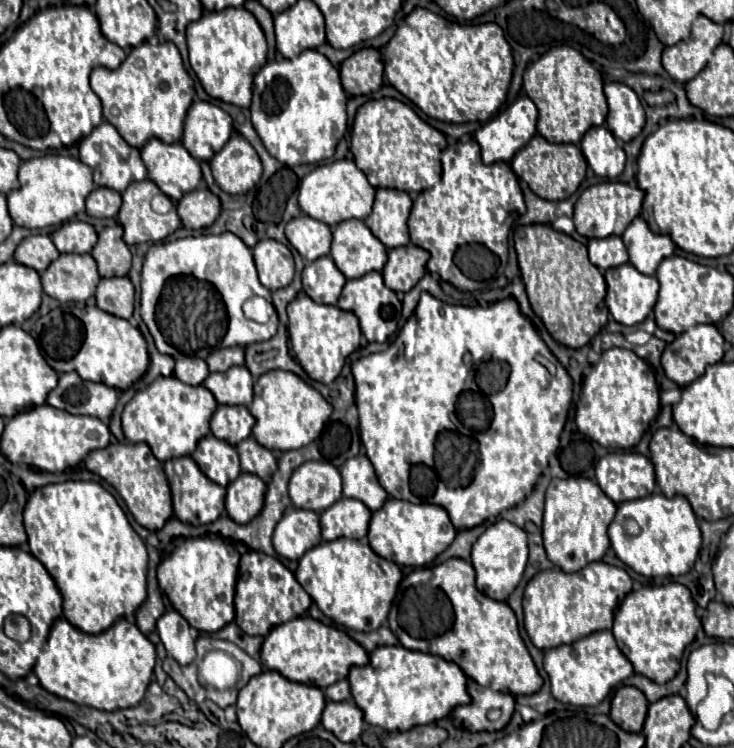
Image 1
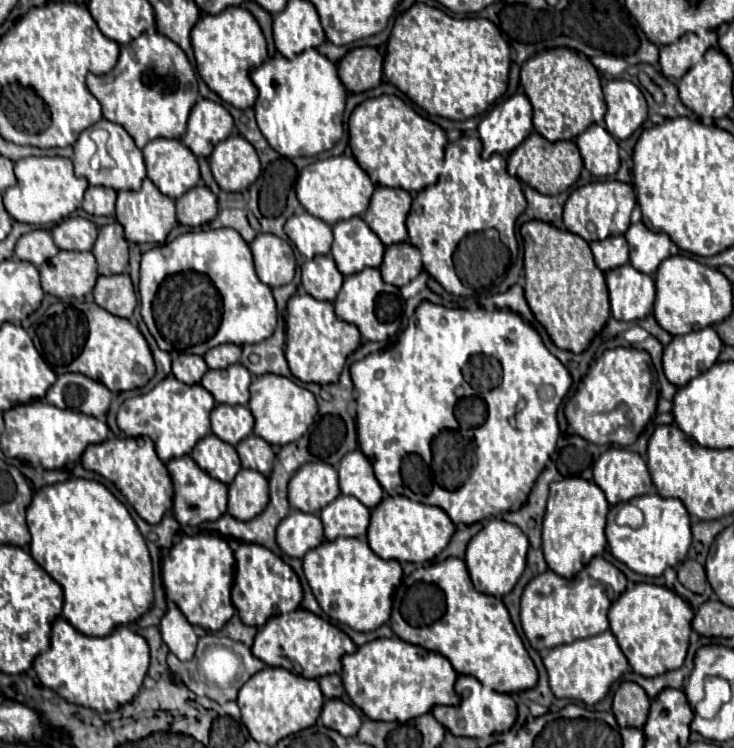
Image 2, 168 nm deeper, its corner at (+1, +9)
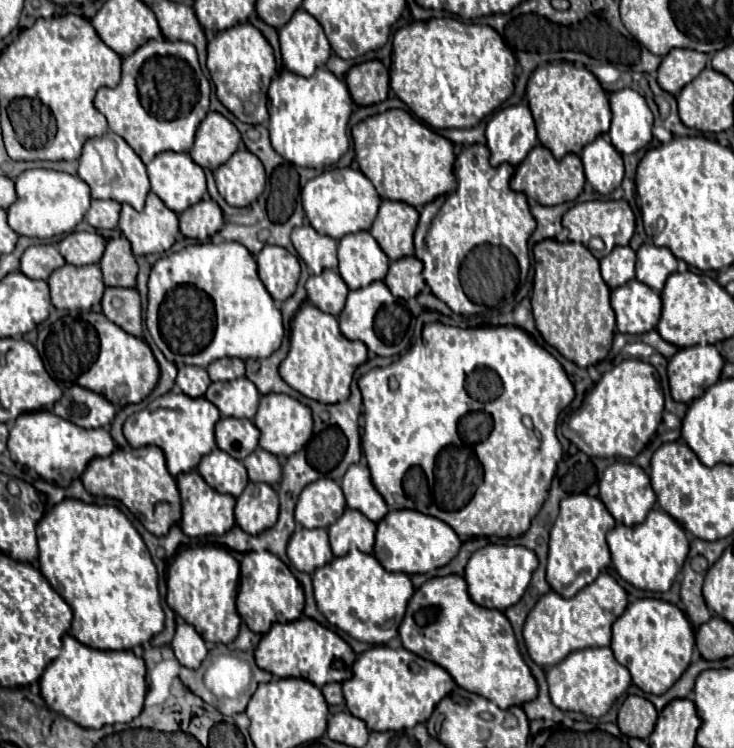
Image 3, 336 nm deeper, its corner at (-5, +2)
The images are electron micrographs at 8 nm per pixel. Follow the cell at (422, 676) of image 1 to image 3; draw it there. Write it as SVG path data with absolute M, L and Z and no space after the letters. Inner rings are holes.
M381 645L361 653L353 663L353 677L341 685L347 709L363 719L371 731L397 731L425 723L437 703L453 691L455 681L437 663L425 661L403 647L391 649ZM413 663L417 669L413 669Z

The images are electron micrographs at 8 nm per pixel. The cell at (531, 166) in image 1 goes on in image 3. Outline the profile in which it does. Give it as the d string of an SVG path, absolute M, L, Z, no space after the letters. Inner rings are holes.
M543 145L531 149L525 161L515 169L515 175L511 179L513 191L521 191L527 197L539 201L541 205L559 205L559 203L573 201L583 191L583 185L585 185L585 173L579 155L569 153L563 159L555 159L553 153Z

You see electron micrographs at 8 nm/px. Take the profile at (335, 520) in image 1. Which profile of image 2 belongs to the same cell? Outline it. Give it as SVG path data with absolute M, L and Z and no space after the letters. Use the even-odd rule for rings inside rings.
M345 494L325 506L319 516L325 526L325 540L335 540L341 536L363 538L369 526L369 508L357 498Z

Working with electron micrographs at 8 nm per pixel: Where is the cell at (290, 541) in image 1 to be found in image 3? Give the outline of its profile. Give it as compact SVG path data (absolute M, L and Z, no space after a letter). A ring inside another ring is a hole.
M297 527L289 539L287 557L297 571L305 571L311 575L313 569L317 569L333 559L327 531Z

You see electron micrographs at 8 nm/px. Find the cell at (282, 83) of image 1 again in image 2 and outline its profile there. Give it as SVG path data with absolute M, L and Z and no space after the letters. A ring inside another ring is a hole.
M305 50L293 60L277 54L251 72L259 90L255 102L257 124L269 146L285 158L317 156L331 150L343 134L347 90L337 76L337 66L317 50Z

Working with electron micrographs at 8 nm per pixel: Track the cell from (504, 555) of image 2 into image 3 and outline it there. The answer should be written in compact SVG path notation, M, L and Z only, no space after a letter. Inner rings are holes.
M489 543L477 549L465 567L465 581L469 585L469 595L481 607L505 611L523 597L535 567L537 567L537 555L531 549L523 545Z

